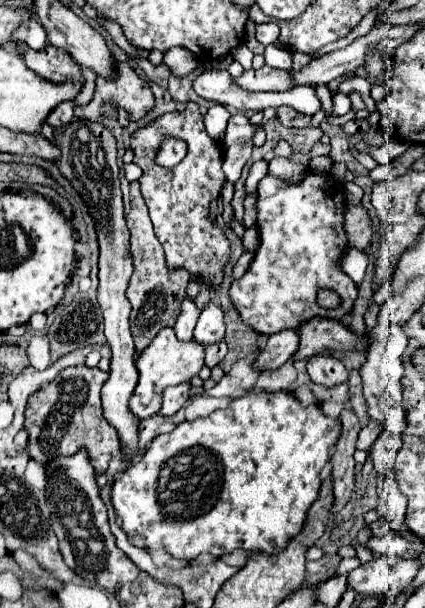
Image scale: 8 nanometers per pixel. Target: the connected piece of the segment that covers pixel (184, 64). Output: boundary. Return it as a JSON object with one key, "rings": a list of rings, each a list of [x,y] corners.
{"rings":[[[171,48],[165,52],[163,64],[167,64],[175,76],[185,76],[197,68],[197,58],[185,48]]]}

